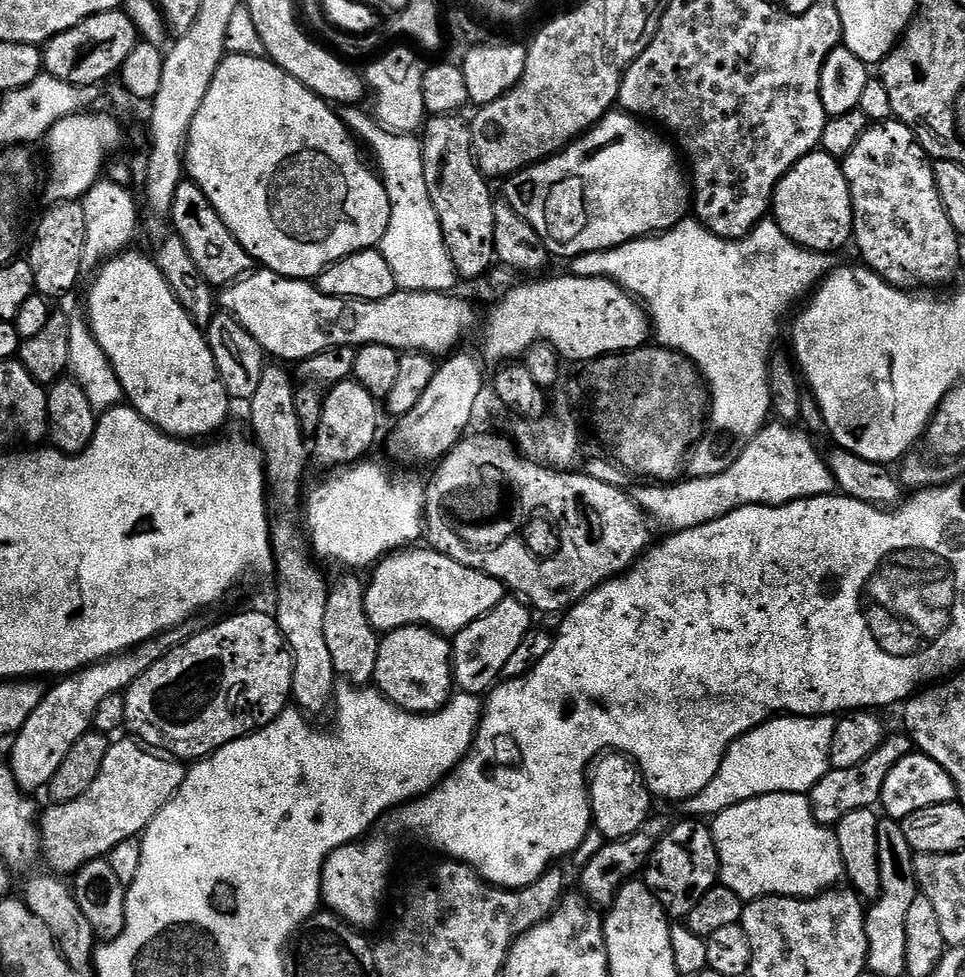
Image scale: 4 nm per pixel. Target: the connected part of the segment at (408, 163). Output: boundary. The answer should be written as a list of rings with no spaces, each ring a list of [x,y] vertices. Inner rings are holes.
[[[360,106],[341,107],[338,115],[353,137],[368,143],[376,159],[379,179],[383,180],[384,189],[390,198],[390,222],[386,226],[386,234],[380,240],[378,251],[386,258],[386,262],[390,262],[397,289],[406,292],[451,293],[455,289],[452,287],[458,284],[458,277],[442,238],[438,210],[434,210],[434,202],[430,202],[430,190],[426,190],[423,143],[415,135],[399,136],[387,132]]]

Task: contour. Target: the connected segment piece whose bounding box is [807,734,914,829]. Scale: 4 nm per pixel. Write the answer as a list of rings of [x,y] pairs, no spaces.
[[[889,735],[878,746],[878,750],[874,750],[874,754],[870,754],[870,758],[858,762],[858,766],[832,768],[812,787],[812,791],[807,793],[810,806],[814,810],[814,818],[822,826],[835,829],[852,811],[863,808],[871,809],[873,806],[879,805],[886,774],[890,774],[890,770],[894,770],[894,766],[898,766],[898,762],[902,762],[902,758],[913,755],[913,752],[914,745],[907,735]]]

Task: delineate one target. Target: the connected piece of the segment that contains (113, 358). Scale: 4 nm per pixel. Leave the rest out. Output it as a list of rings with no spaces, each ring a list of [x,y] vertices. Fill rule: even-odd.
[[[129,250],[113,256],[101,264],[93,275],[97,276],[88,288],[88,329],[102,348],[102,354],[108,359],[131,407],[167,436],[211,437],[208,435],[218,431],[228,420],[230,397],[220,380],[220,371],[216,369],[207,335],[193,322],[190,314],[182,310],[178,298],[174,298],[174,290],[170,290],[162,270],[158,270],[155,259],[136,251]]]

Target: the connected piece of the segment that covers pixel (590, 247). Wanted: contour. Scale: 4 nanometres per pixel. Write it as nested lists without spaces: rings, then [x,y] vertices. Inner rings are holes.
[[[613,110],[563,152],[507,177],[503,181],[503,199],[542,238],[553,257],[606,252],[631,240],[667,232],[689,215],[690,180],[676,161],[677,149],[673,145],[672,149],[659,134],[643,119],[623,110]]]

